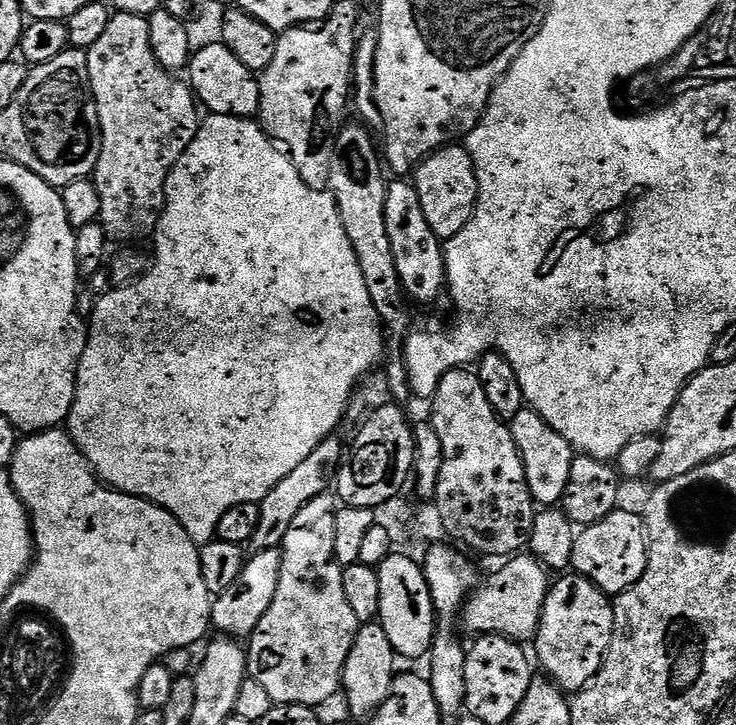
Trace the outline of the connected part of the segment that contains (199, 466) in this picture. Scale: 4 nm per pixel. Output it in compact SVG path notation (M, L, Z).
M211 114L203 117L201 126L196 132L194 142L190 142L190 146L186 146L182 158L178 158L178 162L172 167L168 175L168 181L164 187L164 209L154 233L155 240L156 257L151 257L150 267L144 275L127 286L113 287L113 292L106 293L97 302L96 309L92 312L92 320L90 316L90 323L87 325L88 345L82 354L80 365L78 366L74 406L70 410L66 421L66 431L71 436L72 441L75 442L77 448L80 449L80 453L84 456L85 460L87 460L89 468L96 473L103 483L117 492L125 492L131 496L141 496L142 499L149 500L149 502L156 504L160 508L165 508L179 522L182 530L186 530L186 534L190 534L190 538L194 543L198 546L203 546L216 539L218 521L222 519L222 514L226 514L226 510L230 510L230 506L242 506L242 502L259 504L260 501L266 498L266 494L270 494L270 490L274 490L274 486L278 486L278 482L282 482L282 478L286 478L286 474L290 474L290 470L298 470L298 466L302 466L302 462L306 462L306 458L310 458L313 450L324 439L337 431L336 427L339 426L340 419L342 421L345 419L349 403L353 399L354 393L352 391L359 386L360 379L376 363L379 365L385 359L384 340L386 344L386 332L377 317L374 306L370 302L370 294L367 292L366 282L362 278L362 266L358 266L358 258L354 254L354 246L350 246L350 238L346 238L346 230L342 226L340 211L331 191L319 192L310 186L306 186L306 182L302 182L302 178L298 174L294 162L288 157L288 153L281 150L273 141L268 139L268 135L264 133L264 129L260 127L255 119L243 116L214 116Z

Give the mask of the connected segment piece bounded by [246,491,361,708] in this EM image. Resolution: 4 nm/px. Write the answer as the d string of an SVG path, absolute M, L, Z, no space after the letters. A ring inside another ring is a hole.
M331 491L306 502L302 511L290 522L284 541L280 544L282 570L278 574L278 590L274 590L274 602L270 610L262 614L262 622L246 640L248 653L248 676L259 682L270 694L273 704L304 704L315 708L317 704L341 691L346 658L361 623L354 618L354 610L346 603L342 590L344 568L334 554L334 522L338 511L338 500Z

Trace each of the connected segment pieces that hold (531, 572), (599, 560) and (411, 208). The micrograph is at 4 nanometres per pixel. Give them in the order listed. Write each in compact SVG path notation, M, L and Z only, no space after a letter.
M531 554L505 559L493 576L479 581L462 609L462 628L476 636L504 636L517 642L531 641L540 625L542 606L548 597L550 572Z
M624 506L606 514L602 522L581 527L576 533L574 554L570 565L577 576L585 576L610 598L621 596L646 570L648 561L648 533L644 531L644 517L639 511L627 512Z
M404 178L393 179L386 194L386 234L390 234L390 250L394 250L394 262L398 266L400 281L409 297L417 296L422 303L443 297L446 292L446 266L444 244L430 230L426 214L422 214L422 202L416 193L415 183Z

